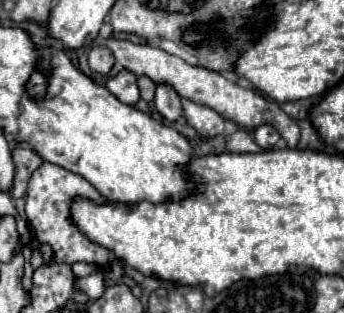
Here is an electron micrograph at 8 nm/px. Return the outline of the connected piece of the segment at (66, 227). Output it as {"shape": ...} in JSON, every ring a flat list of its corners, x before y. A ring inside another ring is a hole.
{"shape":[[43,162,31,176,29,186,27,186,27,204,25,204,25,212,27,212,27,220,35,230,35,236,41,242,47,242,53,250,55,250,55,262,65,262,65,264,73,264,73,262,91,262,95,266,103,266,111,260,115,260,113,252,109,252,107,248,93,244,91,240,87,240,71,222,69,216,69,204,71,198,75,196,85,196,91,198,95,202,105,202,105,198,87,182,83,180,83,176,73,174,61,166,55,166,51,162]]}

